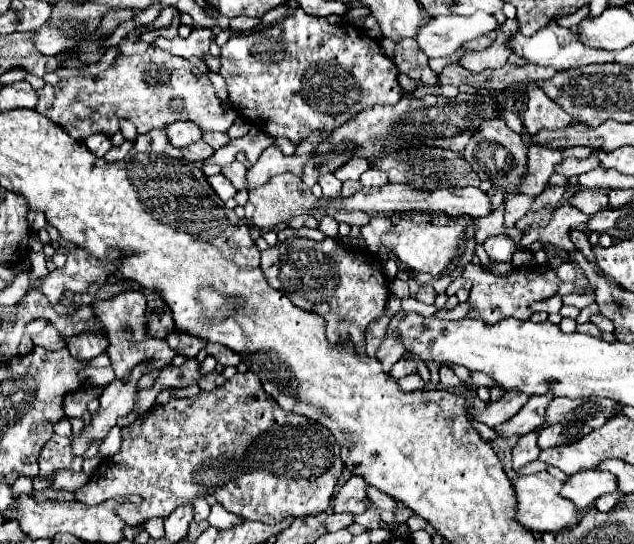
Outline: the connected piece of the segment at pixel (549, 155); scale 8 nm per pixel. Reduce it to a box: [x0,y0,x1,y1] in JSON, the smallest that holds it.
[518,144,564,194]

